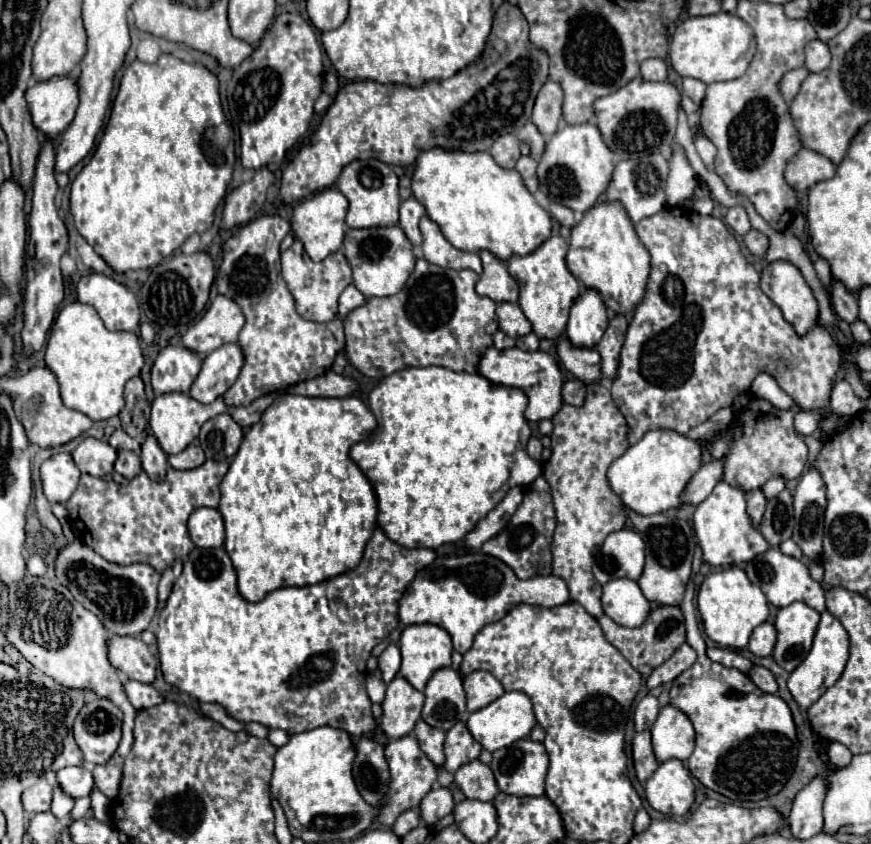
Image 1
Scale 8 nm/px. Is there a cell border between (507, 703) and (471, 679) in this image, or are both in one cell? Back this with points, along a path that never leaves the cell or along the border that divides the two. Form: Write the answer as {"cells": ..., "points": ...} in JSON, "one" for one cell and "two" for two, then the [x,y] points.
{"cells":"two","points":[[468,714],[488,706],[488,704],[497,700],[502,694],[505,694],[505,691]]}

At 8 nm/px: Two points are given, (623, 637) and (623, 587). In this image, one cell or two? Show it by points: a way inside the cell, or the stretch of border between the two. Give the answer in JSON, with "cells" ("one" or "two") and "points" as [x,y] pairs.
{"cells":"two","points":[[603,615],[609,616],[616,624],[619,624],[621,627],[637,628],[645,622],[645,619],[648,617],[649,611],[651,611],[653,606]]}

